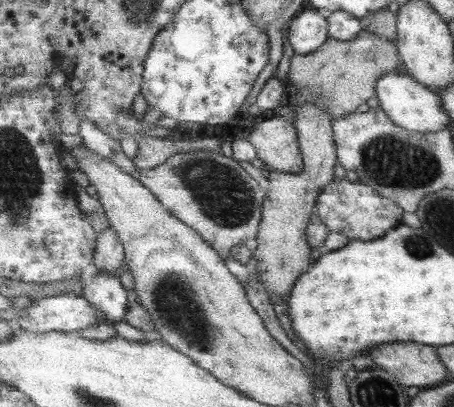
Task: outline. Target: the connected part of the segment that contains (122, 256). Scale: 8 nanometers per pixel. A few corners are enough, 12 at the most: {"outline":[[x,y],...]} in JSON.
{"outline":[[108,226],[98,233],[94,265],[120,277],[126,251]]}

